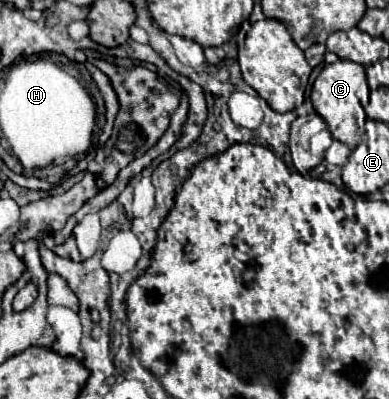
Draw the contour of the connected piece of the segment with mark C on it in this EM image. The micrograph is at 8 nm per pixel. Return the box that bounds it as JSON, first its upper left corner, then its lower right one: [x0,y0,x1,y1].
[310,60,370,148]

